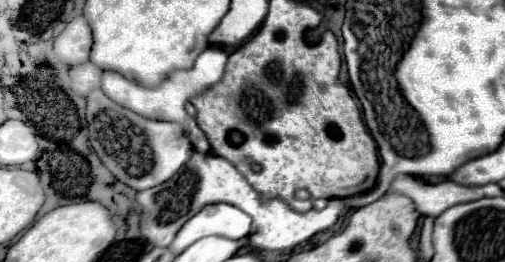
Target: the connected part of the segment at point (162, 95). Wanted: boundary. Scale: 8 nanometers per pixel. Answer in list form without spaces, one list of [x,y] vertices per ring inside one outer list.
[[[206,48],[206,50],[198,56],[194,68],[174,70],[172,76],[168,76],[168,78],[166,78],[160,86],[156,86],[156,88],[138,86],[136,82],[126,80],[122,74],[112,72],[112,70],[106,70],[104,76],[102,76],[102,90],[104,90],[104,94],[106,94],[108,98],[112,98],[114,102],[122,104],[124,108],[128,108],[128,110],[132,110],[132,112],[136,112],[136,114],[140,114],[140,116],[146,116],[146,118],[152,118],[152,120],[172,120],[172,122],[180,122],[180,124],[190,126],[190,134],[192,134],[192,144],[194,144],[194,148],[200,150],[200,152],[202,152],[202,150],[208,152],[208,150],[210,150],[210,144],[208,144],[204,132],[196,126],[194,118],[188,116],[188,112],[186,112],[184,106],[186,106],[186,102],[188,102],[190,98],[202,94],[206,88],[214,86],[214,84],[222,78],[228,56],[230,56],[230,52],[224,50],[224,48]]]

